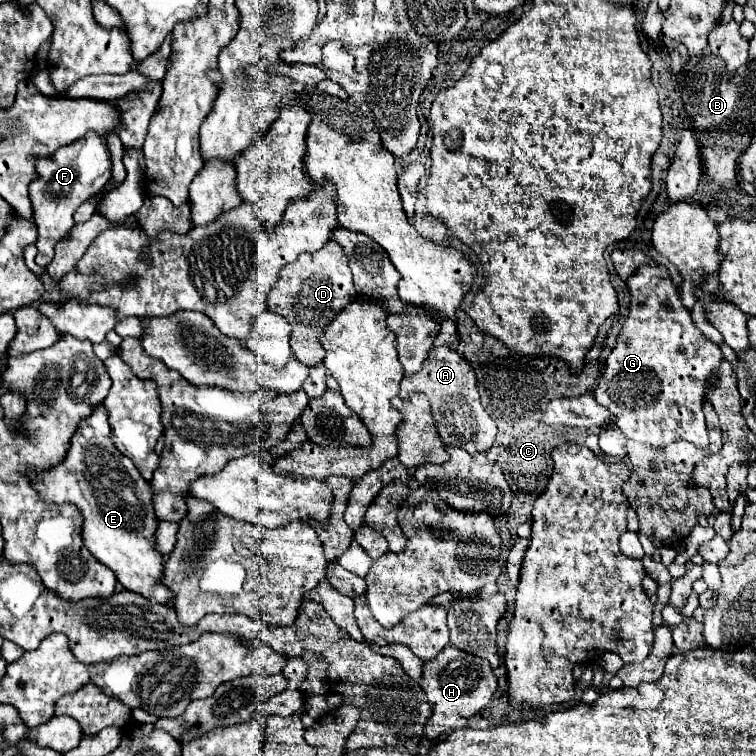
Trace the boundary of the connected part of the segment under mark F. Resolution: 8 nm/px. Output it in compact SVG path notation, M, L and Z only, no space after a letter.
M88 131L84 139L78 139L72 145L60 147L52 157L38 159L38 179L30 183L30 201L34 209L34 223L38 227L38 239L36 239L36 263L40 267L46 267L54 257L54 245L60 237L64 237L70 227L74 225L74 211L94 197L106 181L112 177L110 173L110 151L106 145L104 135L96 135L94 131Z

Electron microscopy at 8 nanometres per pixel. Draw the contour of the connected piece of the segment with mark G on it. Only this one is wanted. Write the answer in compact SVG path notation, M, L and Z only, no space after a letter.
M644 265L640 267L640 271L636 271L636 275L628 277L626 285L630 289L630 313L616 339L614 351L606 359L604 375L598 381L594 397L600 405L608 407L614 413L616 425L632 441L662 447L672 441L686 439L698 449L702 449L704 453L708 453L708 433L706 433L702 403L704 403L706 381L712 369L718 367L722 361L720 347L708 341L696 329L690 311L680 303L678 289L672 283L672 277L668 275L666 267Z

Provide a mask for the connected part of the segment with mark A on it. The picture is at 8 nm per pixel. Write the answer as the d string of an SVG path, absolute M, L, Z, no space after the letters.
M450 347L430 349L422 369L412 377L404 377L400 383L402 399L412 397L414 393L424 393L428 397L432 405L432 417L440 431L440 439L446 447L460 447L468 451L470 455L484 453L492 447L494 437L498 433L496 423L492 421L492 417L484 411L480 403L472 367L456 351L452 351Z

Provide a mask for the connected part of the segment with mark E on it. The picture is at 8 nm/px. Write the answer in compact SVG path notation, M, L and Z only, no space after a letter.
M102 403L80 421L80 427L70 439L70 449L64 461L42 473L30 471L28 477L44 503L72 503L82 513L84 547L110 567L128 591L154 599L154 603L170 603L172 593L158 585L164 561L154 551L154 531L158 521L152 507L150 485L138 475L134 463L120 455L112 443L108 411Z

